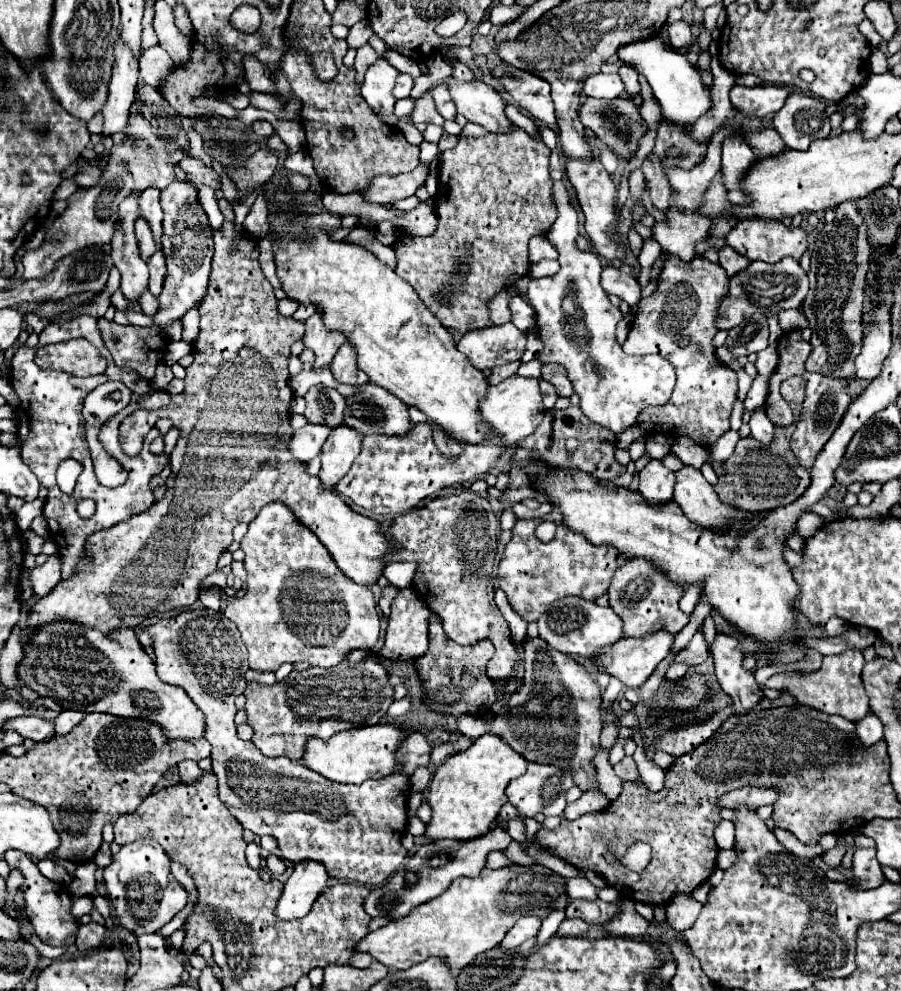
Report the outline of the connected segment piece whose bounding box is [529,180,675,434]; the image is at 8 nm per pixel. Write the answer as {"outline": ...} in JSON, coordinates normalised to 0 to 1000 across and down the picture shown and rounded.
{"outline":[[[625,184],[614,186],[614,198],[620,210],[620,220],[607,234],[609,244],[620,254],[620,274],[616,279],[587,285],[587,303],[596,321],[596,337],[603,345],[598,359],[600,367],[616,365],[629,373],[636,396],[643,400],[645,416],[660,428],[667,428],[683,438],[698,432],[709,416],[720,410],[740,408],[749,390],[749,371],[729,357],[698,359],[689,353],[683,341],[683,329],[691,321],[665,287],[667,264],[658,254],[645,254],[638,248],[643,238],[643,222],[632,206]]]}

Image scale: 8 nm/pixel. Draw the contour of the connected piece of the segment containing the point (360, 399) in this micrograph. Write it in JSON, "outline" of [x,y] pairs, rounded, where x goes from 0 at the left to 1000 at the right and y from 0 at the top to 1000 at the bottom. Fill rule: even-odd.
{"outline":[[[418,387],[398,390],[398,398],[385,402],[383,410],[383,428],[398,438],[425,438],[425,440],[450,440],[456,436],[458,426],[452,416],[452,408],[447,408],[441,400],[434,400],[430,394],[421,392]]]}

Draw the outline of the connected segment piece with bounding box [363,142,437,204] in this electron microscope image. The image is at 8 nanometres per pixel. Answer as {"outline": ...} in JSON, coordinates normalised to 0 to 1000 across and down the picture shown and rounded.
{"outline":[[[469,143],[467,145],[467,163],[465,168],[454,174],[454,176],[443,176],[443,178],[418,178],[407,194],[403,194],[403,200],[407,204],[418,204],[418,206],[436,206],[441,202],[447,202],[452,198],[458,198],[463,190],[472,188],[474,176],[476,176],[476,163],[485,155],[485,145]]]}

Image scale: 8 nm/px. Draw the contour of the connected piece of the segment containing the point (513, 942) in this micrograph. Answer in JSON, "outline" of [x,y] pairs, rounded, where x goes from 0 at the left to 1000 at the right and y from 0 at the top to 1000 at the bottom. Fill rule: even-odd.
{"outline":[[[580,924],[580,926],[576,926],[574,932],[558,947],[556,955],[558,957],[574,957],[583,949],[594,947],[596,940],[598,940],[598,934],[600,934],[600,926],[596,926],[596,924]]]}

